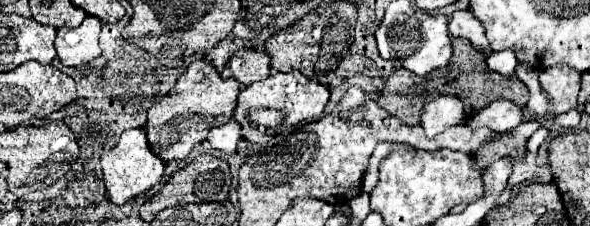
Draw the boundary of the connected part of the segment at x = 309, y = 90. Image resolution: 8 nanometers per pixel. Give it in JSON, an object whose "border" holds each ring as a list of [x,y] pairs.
{"border":[[[299,70],[285,72],[285,74],[277,72],[275,76],[271,74],[267,80],[251,84],[239,92],[237,106],[233,110],[233,120],[241,124],[241,136],[249,142],[255,142],[255,126],[251,126],[247,120],[247,114],[251,110],[259,110],[259,108],[281,110],[285,114],[285,126],[295,126],[295,124],[301,124],[305,120],[319,120],[323,116],[327,100],[329,100],[329,88],[323,84],[309,82]]]}

